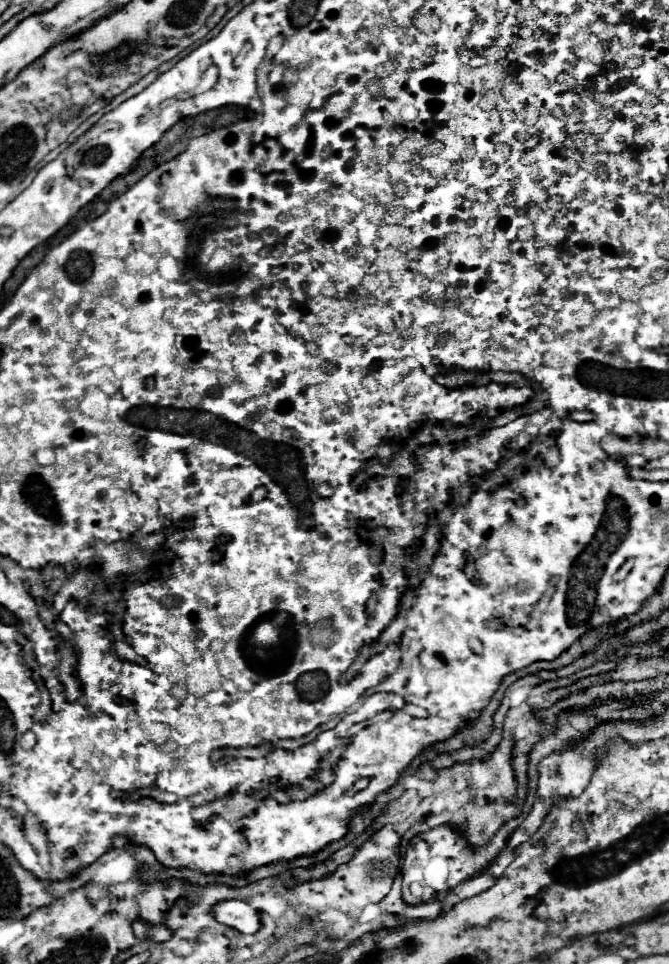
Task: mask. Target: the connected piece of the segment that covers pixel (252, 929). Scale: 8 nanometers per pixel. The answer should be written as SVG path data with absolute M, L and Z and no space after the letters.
M225 900L215 906L215 918L243 934L255 934L261 926L259 912L243 900Z

